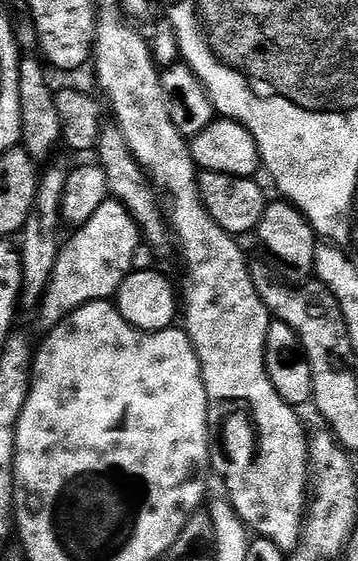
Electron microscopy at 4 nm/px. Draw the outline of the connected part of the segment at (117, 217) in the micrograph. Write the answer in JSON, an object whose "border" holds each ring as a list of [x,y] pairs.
{"border":[[[114,199],[107,200],[93,215],[93,219],[76,233],[79,234],[59,250],[55,273],[45,298],[46,304],[60,305],[64,314],[72,313],[91,301],[110,298],[118,291],[125,276],[125,269],[119,265],[130,266],[134,249],[141,244],[139,224],[127,212],[122,201]]]}

